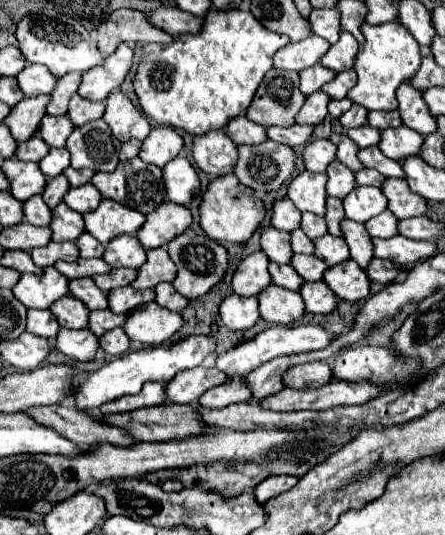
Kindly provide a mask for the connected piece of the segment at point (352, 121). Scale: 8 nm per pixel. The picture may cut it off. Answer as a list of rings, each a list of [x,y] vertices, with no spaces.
[[[354,103],[346,113],[342,113],[340,123],[342,123],[342,127],[344,127],[344,129],[360,127],[360,125],[364,125],[364,123],[366,123],[366,115],[368,115],[368,111],[366,111],[364,107],[360,107],[360,105],[356,105],[356,103]]]

